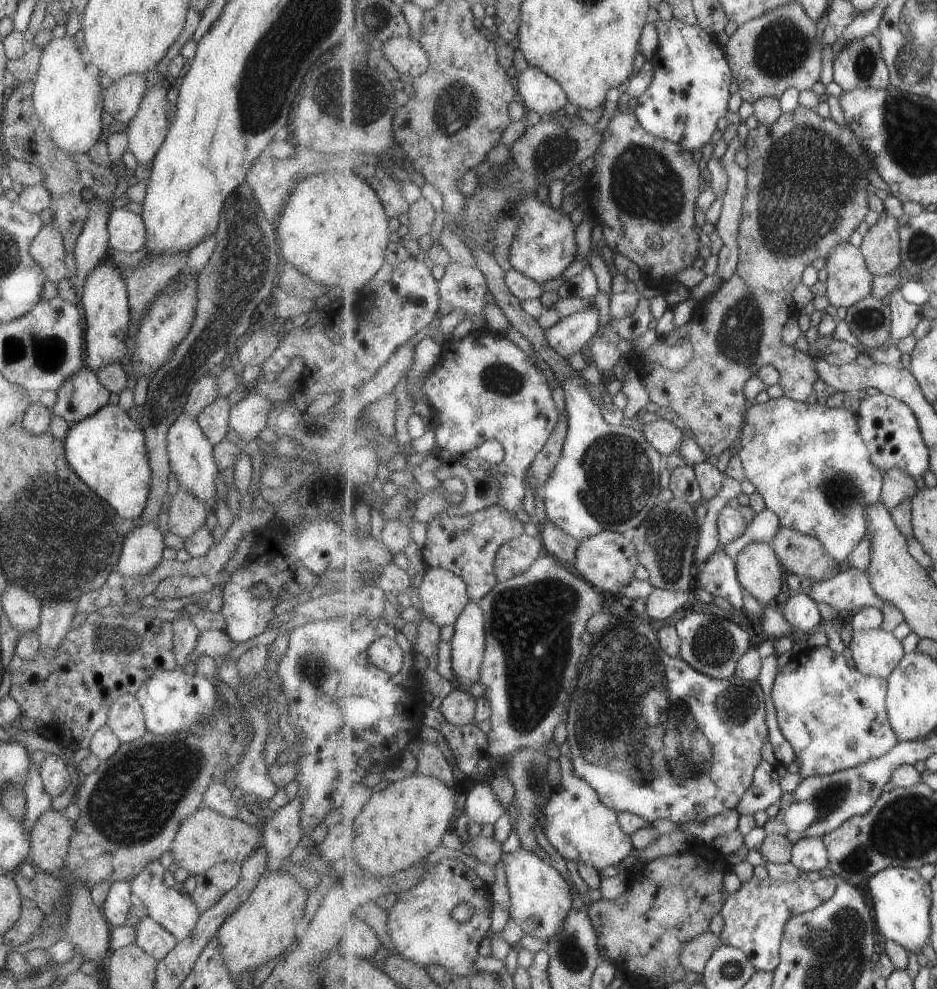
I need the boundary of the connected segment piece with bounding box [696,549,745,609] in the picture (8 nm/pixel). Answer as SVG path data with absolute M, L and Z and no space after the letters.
M719 549L699 565L698 572L699 586L711 595L727 599L734 609L744 607L744 587L738 578L736 558Z

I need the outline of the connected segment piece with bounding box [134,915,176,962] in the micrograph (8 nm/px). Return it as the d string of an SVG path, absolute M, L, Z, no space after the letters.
M147 915L136 923L135 928L134 944L156 962L162 960L165 954L176 946L175 938Z

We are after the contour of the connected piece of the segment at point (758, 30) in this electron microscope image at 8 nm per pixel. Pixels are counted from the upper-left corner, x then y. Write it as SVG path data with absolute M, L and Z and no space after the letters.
M790 1L761 17L739 25L736 32L730 36L724 52L737 79L741 98L755 105L762 97L781 98L789 88L811 90L821 80L823 47L825 47L823 42L819 42L817 22L809 18L809 13L799 2Z

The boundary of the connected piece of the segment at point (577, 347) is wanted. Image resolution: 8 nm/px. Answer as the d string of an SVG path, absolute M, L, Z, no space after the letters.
M592 306L588 311L563 317L548 330L547 340L561 356L568 358L580 352L584 345L592 341L593 336L601 329L599 308Z

